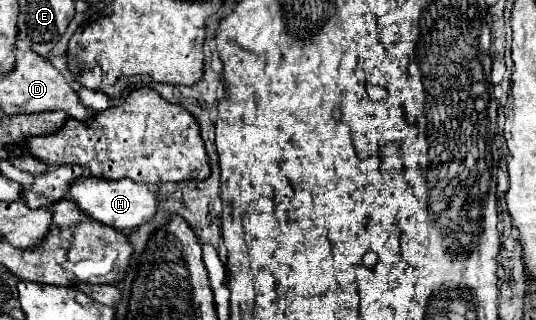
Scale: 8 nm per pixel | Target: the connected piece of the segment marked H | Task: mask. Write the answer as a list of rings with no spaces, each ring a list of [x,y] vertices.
[[[81,177],[69,185],[71,201],[91,219],[101,225],[109,225],[113,229],[133,229],[147,223],[157,207],[157,197],[147,189],[147,185],[139,185],[131,179],[99,179],[99,177]]]

